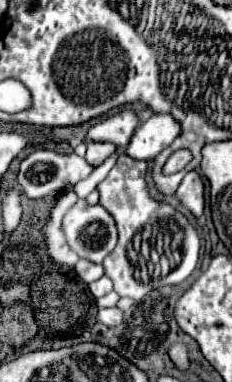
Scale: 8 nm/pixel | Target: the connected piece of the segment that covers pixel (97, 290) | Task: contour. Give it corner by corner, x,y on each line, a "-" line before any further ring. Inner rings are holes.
103,275
99,281
93,281
93,283
89,285
89,289
91,289
93,297
103,297
103,295
107,295
107,293
113,289
113,281
109,281
109,277

